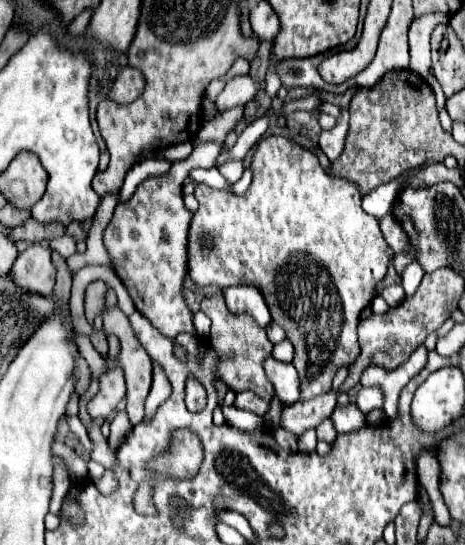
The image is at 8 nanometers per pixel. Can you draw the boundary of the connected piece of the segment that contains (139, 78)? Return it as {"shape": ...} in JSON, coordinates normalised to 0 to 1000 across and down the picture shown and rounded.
{"shape":[[[269,121],[256,128],[256,136],[247,143],[247,150],[234,165],[234,180],[252,191],[277,191],[303,176],[308,161],[312,161],[308,136],[282,121]]]}

